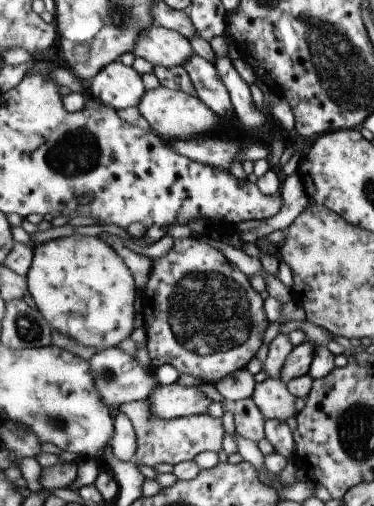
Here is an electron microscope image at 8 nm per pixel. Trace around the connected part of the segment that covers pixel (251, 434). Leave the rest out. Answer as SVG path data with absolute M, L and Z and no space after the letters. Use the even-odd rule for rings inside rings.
M253 398L239 400L235 403L234 428L240 436L255 440L257 443L266 438L266 422L260 408L256 406Z

